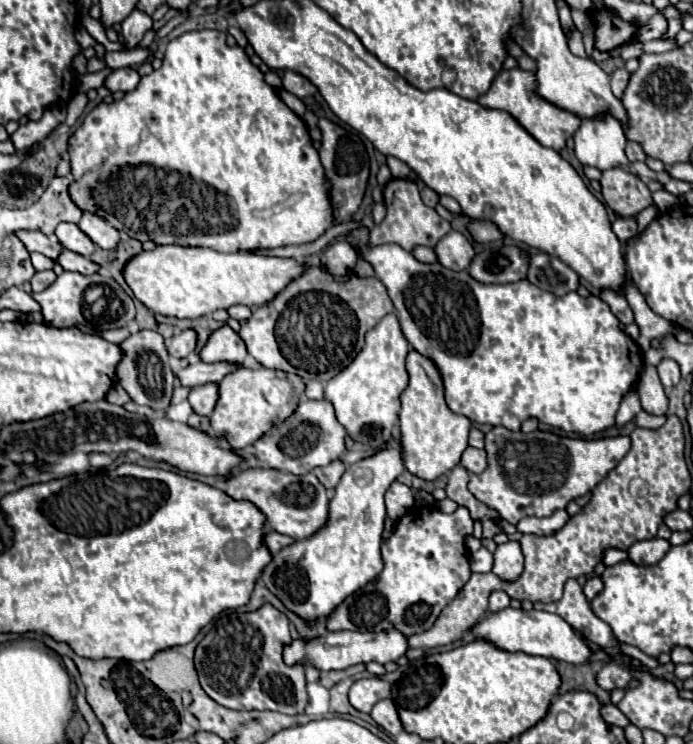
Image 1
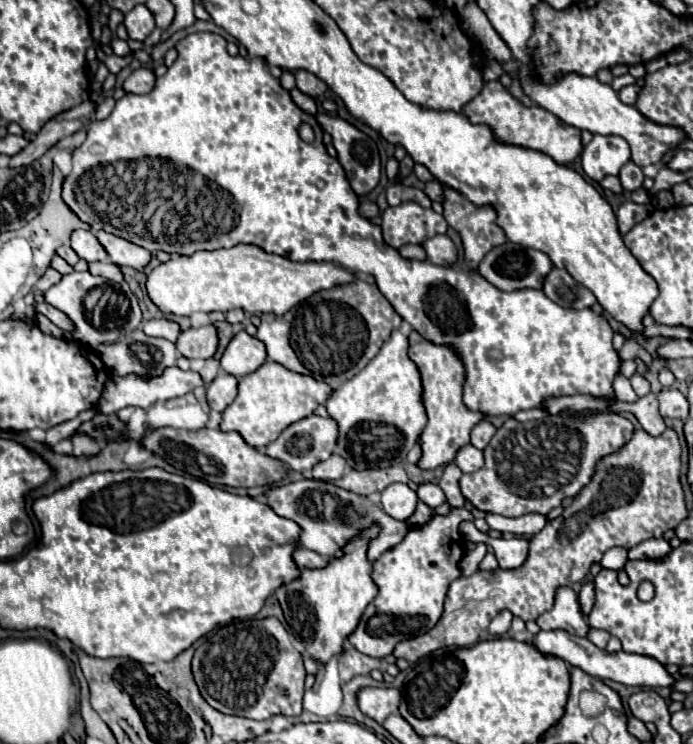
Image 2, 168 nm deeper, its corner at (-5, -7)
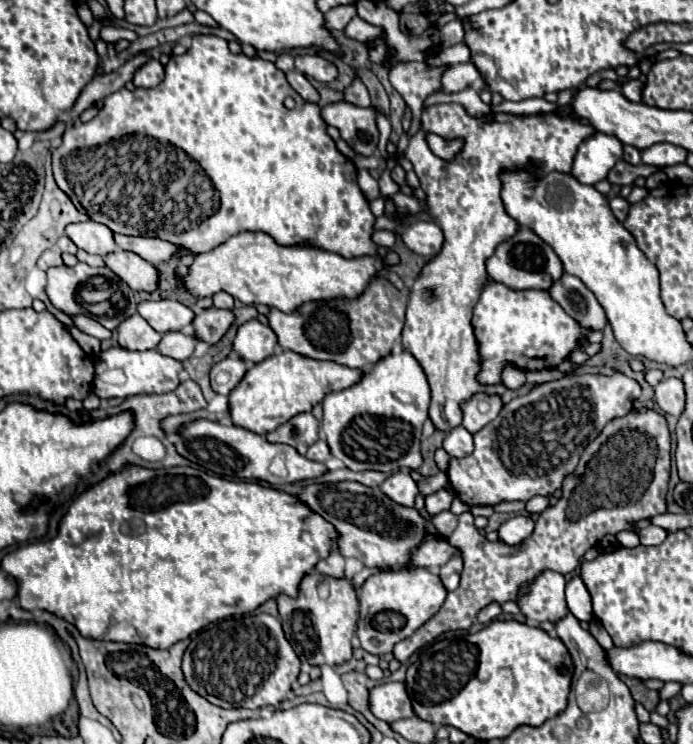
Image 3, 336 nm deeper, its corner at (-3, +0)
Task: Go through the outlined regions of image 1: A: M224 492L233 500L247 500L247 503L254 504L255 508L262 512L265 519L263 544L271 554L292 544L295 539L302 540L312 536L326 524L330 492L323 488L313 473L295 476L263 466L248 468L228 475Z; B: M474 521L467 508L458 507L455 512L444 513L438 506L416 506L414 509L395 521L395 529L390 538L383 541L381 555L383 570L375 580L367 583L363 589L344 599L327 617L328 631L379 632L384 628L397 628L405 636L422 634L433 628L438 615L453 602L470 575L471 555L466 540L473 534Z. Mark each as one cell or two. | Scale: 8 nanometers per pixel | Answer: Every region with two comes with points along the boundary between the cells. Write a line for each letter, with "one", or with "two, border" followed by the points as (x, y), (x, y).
A: two, border (265, 530), (284, 533), (294, 539)
B: one

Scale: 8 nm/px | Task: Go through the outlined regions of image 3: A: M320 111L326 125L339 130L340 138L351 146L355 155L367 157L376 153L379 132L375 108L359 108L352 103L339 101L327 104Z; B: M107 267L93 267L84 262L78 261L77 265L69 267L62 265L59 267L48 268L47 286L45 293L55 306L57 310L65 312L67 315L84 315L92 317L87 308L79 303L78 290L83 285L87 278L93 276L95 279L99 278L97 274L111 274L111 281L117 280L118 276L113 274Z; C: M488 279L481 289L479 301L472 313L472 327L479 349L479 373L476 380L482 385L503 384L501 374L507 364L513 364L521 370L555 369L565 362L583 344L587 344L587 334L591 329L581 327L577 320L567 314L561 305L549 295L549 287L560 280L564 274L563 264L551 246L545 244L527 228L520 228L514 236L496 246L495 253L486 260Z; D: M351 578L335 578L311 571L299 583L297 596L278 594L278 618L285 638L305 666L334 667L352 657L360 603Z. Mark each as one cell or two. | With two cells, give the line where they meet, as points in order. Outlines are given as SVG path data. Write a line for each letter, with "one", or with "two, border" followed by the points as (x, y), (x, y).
A: one
B: one
C: two, border (488, 279), (504, 283), (517, 290), (533, 288), (547, 291)
D: one

